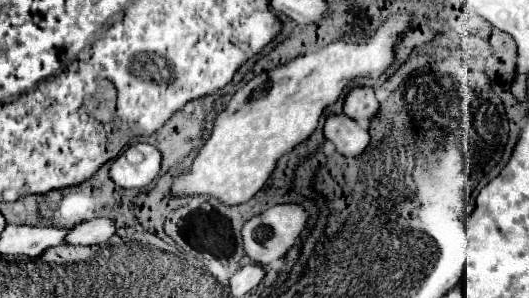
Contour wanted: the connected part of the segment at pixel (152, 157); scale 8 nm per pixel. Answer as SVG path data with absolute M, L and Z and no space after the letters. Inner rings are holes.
M137 142L113 160L111 178L121 188L147 188L161 172L161 152L153 144Z

